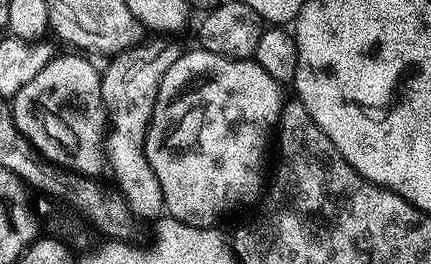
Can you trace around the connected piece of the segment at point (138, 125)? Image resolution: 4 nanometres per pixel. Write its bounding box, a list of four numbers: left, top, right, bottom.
[102,34,181,222]

